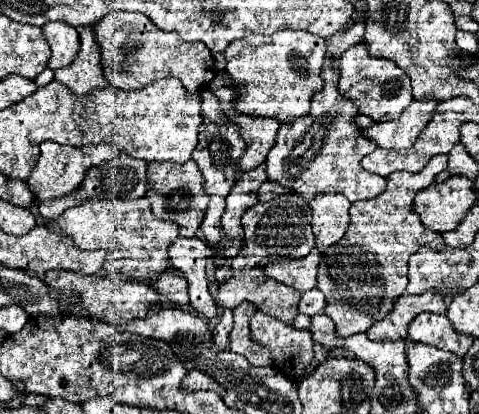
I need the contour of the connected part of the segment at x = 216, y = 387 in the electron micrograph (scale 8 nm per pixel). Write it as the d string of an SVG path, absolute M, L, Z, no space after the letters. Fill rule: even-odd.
M196 368L186 374L182 388L186 388L186 390L212 390L220 398L224 398L224 394L226 394L226 388L222 388L222 384L218 384L212 376L208 376L208 374L204 374L202 370L196 370Z

